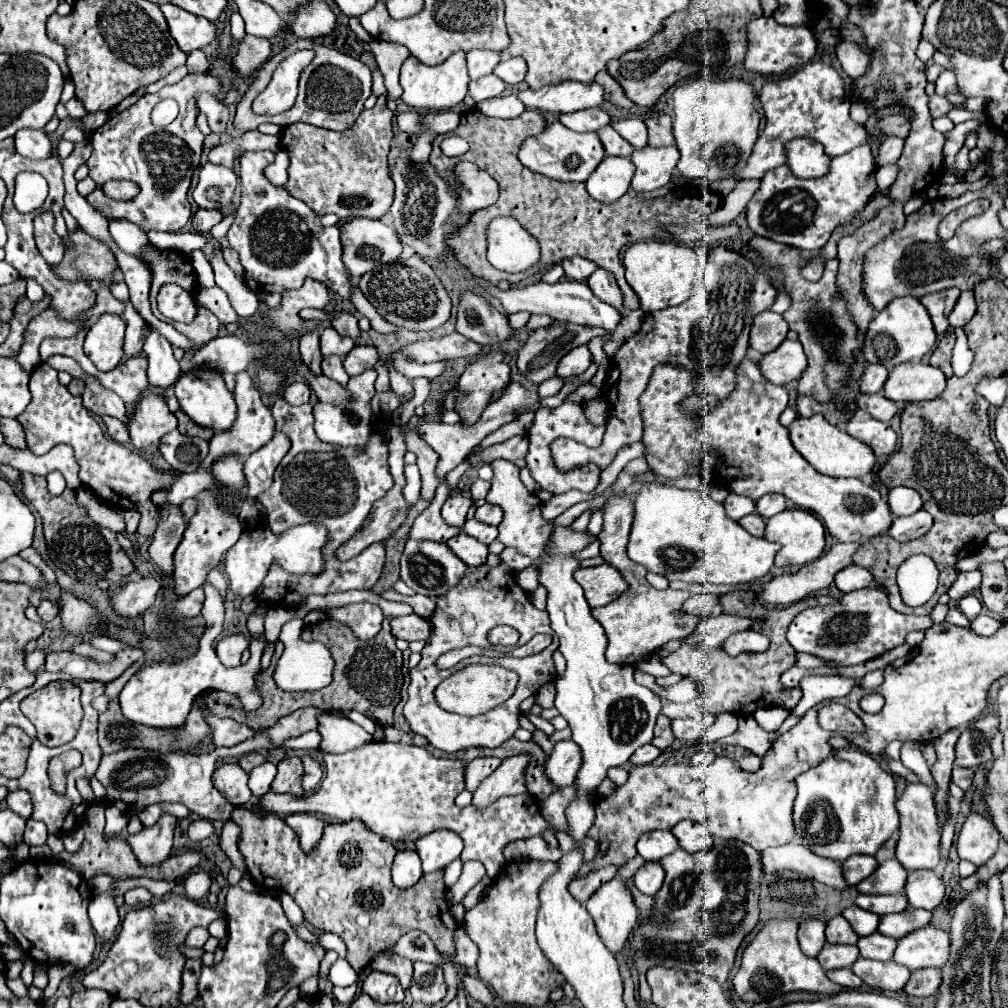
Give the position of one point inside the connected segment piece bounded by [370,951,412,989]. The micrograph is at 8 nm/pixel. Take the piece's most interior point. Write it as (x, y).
(389, 962)

